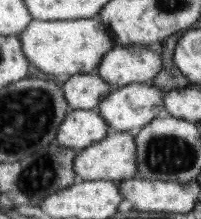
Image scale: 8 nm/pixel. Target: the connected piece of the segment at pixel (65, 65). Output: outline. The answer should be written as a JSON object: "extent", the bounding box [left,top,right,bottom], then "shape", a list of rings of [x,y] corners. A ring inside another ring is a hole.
{"extent":[20,17,119,76],"shape":[[[97,17],[78,20],[42,21],[32,20],[28,28],[20,33],[24,53],[36,70],[52,76],[74,76],[96,71],[106,53],[119,46],[108,27]]]}

